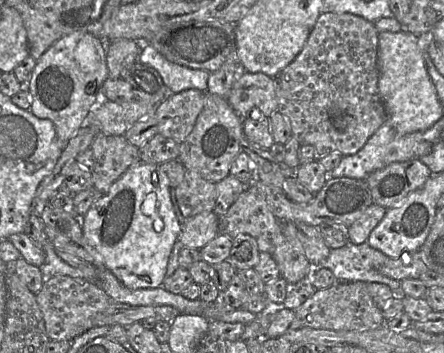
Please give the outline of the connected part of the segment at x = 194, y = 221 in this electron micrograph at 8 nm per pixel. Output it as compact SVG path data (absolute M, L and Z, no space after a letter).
M202 212L187 218L179 240L184 247L200 250L219 233L219 217L214 212Z

